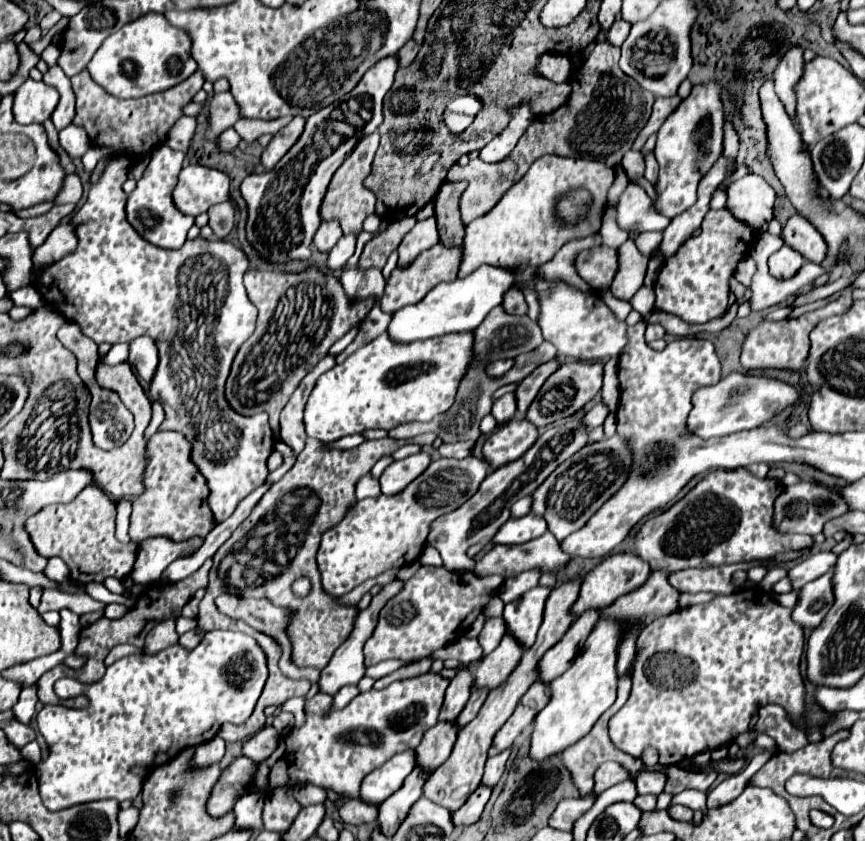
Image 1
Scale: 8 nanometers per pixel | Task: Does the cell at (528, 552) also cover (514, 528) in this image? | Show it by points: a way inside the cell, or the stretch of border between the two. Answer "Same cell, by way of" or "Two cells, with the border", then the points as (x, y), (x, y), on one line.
Two cells, with the border (476, 562), (487, 551), (493, 549), (495, 545), (522, 545), (533, 539), (538, 539), (548, 530)

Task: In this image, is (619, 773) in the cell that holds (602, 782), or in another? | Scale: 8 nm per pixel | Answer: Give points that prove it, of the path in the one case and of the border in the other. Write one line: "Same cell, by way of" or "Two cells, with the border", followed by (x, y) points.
Same cell, by way of (611, 780)

